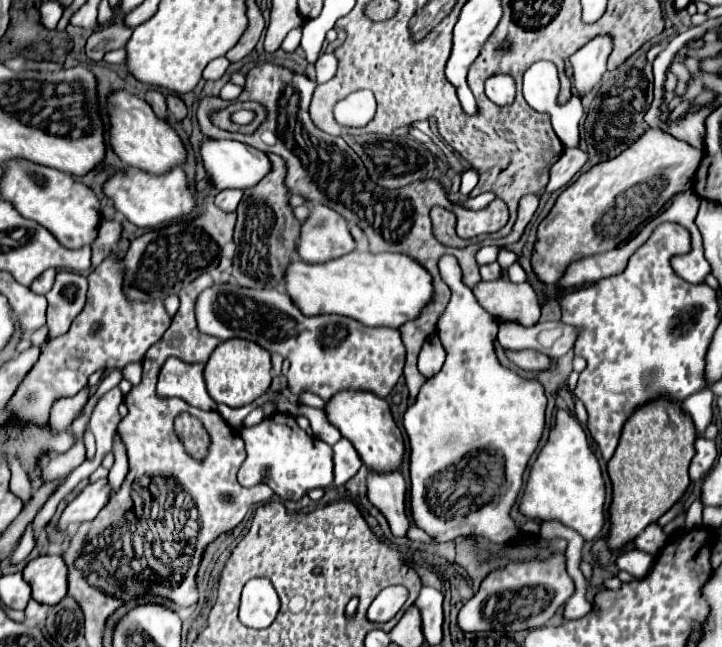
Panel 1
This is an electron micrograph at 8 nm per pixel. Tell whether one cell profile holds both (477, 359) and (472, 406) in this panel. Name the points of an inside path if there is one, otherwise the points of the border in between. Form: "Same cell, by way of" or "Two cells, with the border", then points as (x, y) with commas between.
Same cell, by way of (480, 381)

